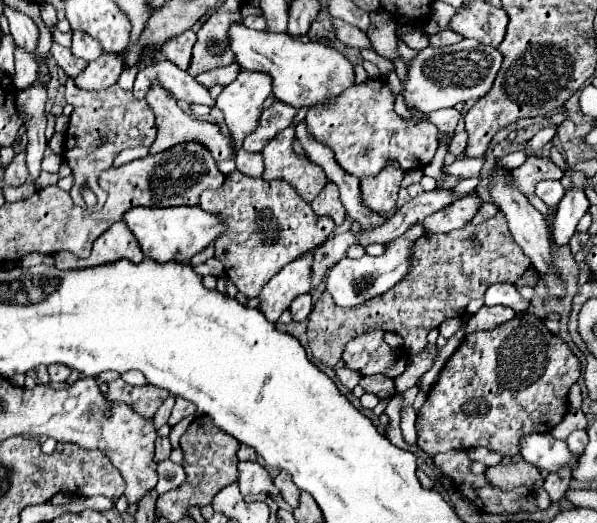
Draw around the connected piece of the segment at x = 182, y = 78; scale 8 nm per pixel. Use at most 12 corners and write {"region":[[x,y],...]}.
{"region":[[162,60],[138,72],[134,96],[144,99],[154,78],[178,100],[214,106],[194,76]]}

